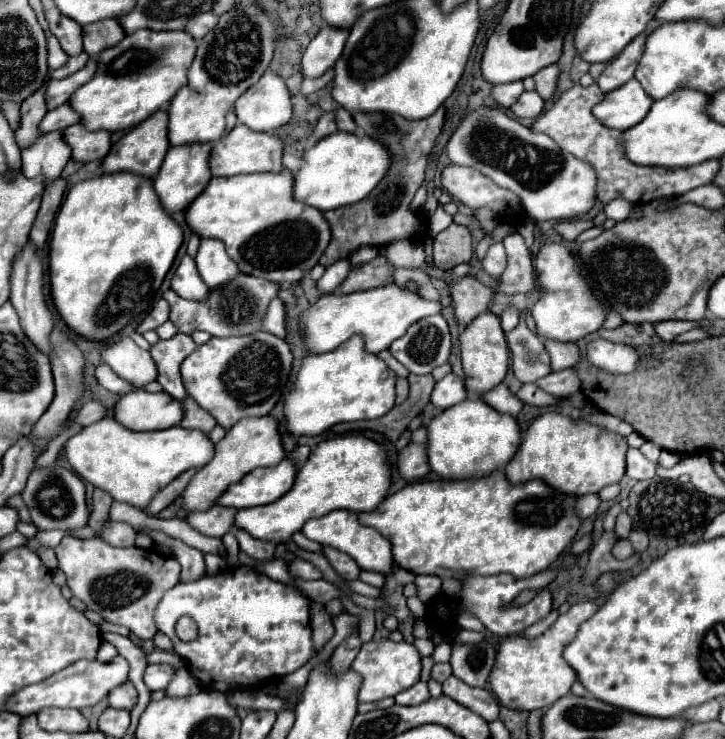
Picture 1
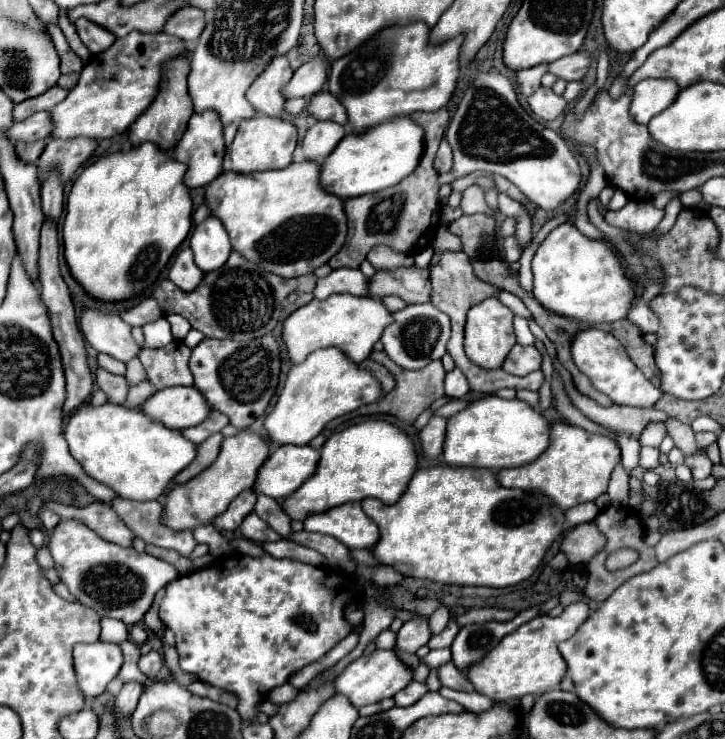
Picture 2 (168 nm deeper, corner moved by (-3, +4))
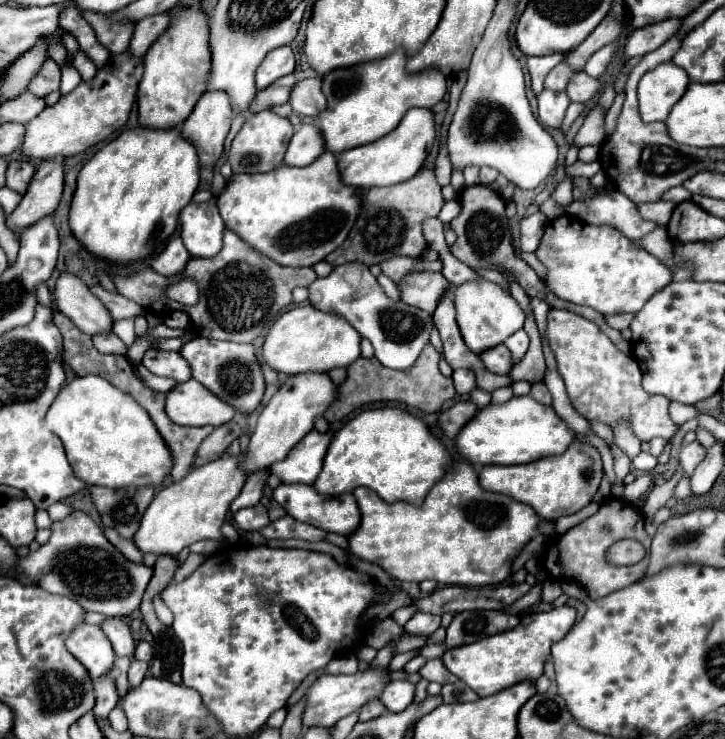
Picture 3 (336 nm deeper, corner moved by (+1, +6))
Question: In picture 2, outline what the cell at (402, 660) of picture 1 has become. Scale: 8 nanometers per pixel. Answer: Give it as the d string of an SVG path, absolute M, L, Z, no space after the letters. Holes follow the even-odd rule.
M375 650L371 656L361 656L355 662L351 662L343 670L343 674L335 678L333 686L335 686L335 694L347 696L355 708L361 708L367 704L375 704L383 698L393 698L411 680L413 680L411 670L397 658L395 650Z

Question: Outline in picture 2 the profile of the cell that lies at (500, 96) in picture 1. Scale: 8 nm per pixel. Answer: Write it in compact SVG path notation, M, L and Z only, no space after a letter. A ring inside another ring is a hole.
M537 64L533 68L525 68L519 72L519 86L521 94L531 96L537 88L541 88L541 78L547 74L547 64Z

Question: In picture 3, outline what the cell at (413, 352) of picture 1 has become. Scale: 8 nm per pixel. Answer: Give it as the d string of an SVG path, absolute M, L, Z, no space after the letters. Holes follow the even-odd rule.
M349 262L333 268L333 272L325 278L317 278L309 286L309 302L325 312L341 314L351 326L375 348L375 358L393 370L411 368L417 362L421 350L429 344L429 336L433 330L433 316L429 312L421 312L415 306L389 300L385 292L379 288L375 276L369 272L365 264Z

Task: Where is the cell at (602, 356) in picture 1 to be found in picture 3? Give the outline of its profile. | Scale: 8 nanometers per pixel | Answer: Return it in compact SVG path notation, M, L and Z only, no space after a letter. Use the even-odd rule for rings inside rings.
M549 310L547 338L555 352L557 368L567 386L569 400L581 416L605 422L609 426L621 418L627 418L641 442L649 442L657 436L671 440L679 432L679 426L673 424L667 414L669 400L665 396L649 394L641 388L639 364L619 352L597 324L567 310Z

